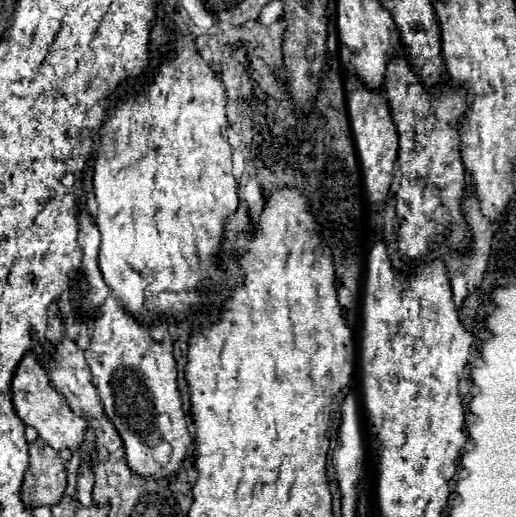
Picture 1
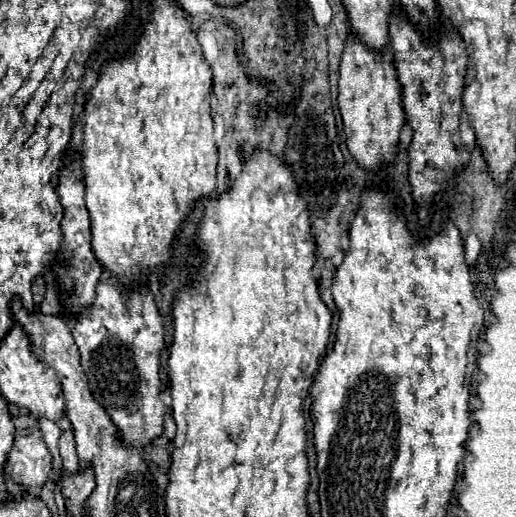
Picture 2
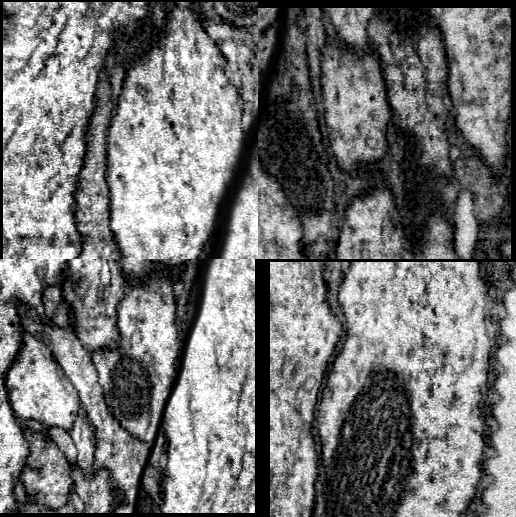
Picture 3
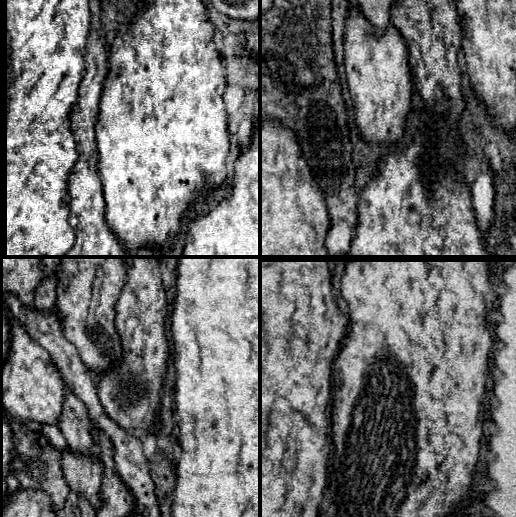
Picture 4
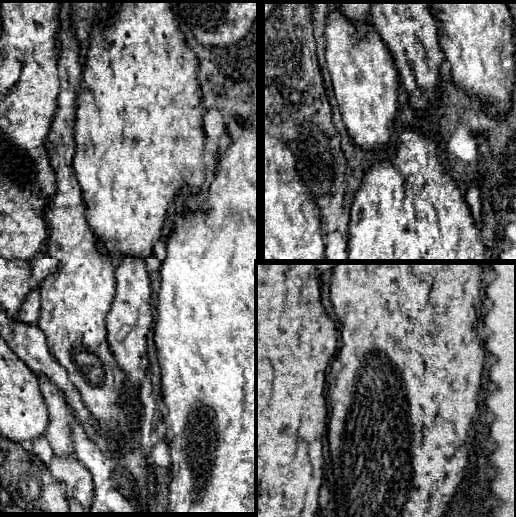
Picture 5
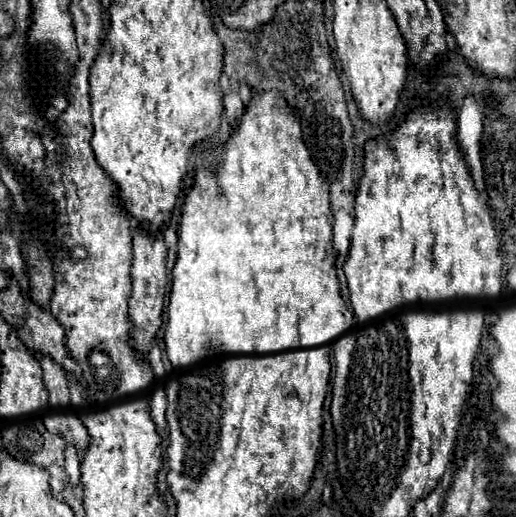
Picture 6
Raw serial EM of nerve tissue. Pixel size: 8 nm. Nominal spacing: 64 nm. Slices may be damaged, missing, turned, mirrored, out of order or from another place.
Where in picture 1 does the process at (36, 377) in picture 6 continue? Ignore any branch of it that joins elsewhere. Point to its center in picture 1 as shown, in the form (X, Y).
(38, 404)

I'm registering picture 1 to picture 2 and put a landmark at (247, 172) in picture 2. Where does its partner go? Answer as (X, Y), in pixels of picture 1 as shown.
(267, 190)

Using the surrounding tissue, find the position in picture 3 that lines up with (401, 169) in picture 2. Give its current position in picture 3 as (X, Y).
(390, 192)

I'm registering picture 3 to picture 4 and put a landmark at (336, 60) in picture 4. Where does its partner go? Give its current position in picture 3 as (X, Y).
(310, 68)

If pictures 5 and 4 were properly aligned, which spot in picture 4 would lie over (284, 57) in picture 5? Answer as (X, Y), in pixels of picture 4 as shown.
(297, 32)

